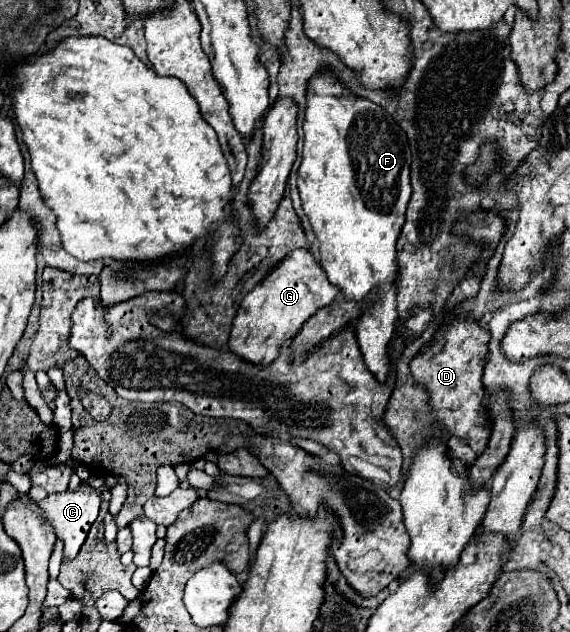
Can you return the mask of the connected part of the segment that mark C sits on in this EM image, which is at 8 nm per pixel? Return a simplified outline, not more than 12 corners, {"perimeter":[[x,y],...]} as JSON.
{"perimeter":[[97,490],[49,494],[37,508],[63,542],[79,554],[97,520]]}

